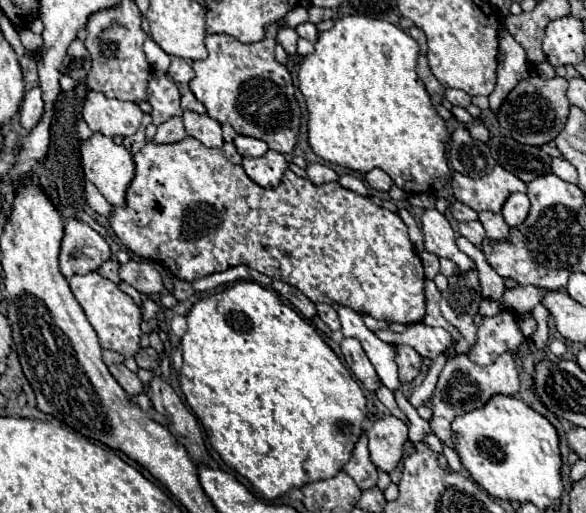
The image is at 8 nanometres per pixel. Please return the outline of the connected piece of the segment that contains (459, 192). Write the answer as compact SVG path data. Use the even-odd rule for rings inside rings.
M496 165L490 175L484 175L480 179L470 179L466 175L454 173L452 191L456 201L472 207L474 211L500 213L502 205L512 193L526 191L526 183Z

